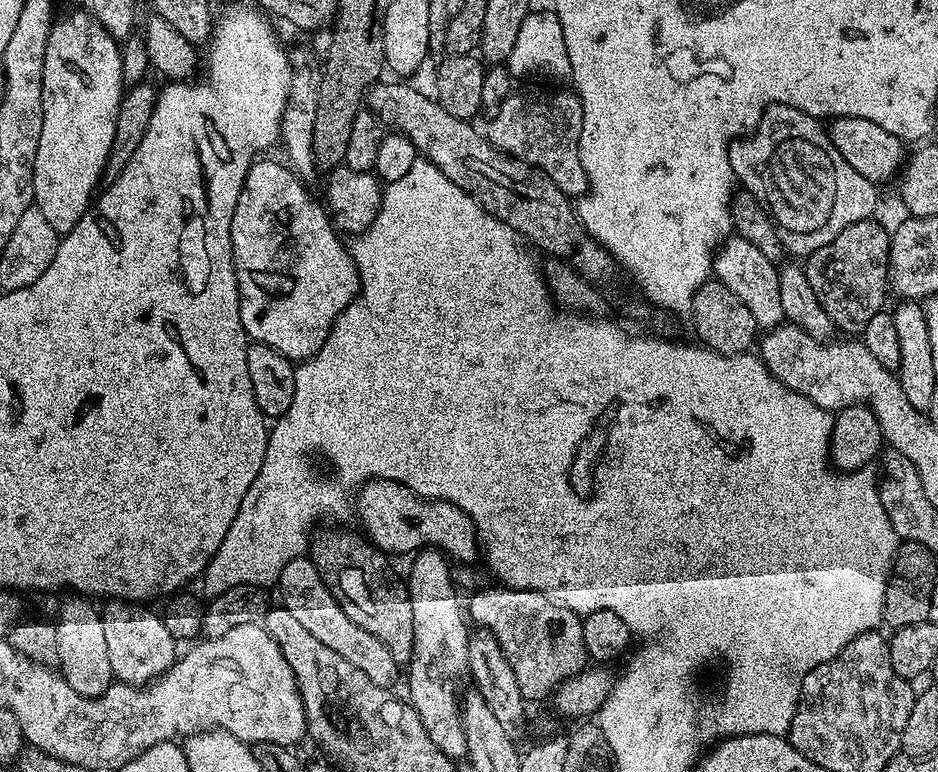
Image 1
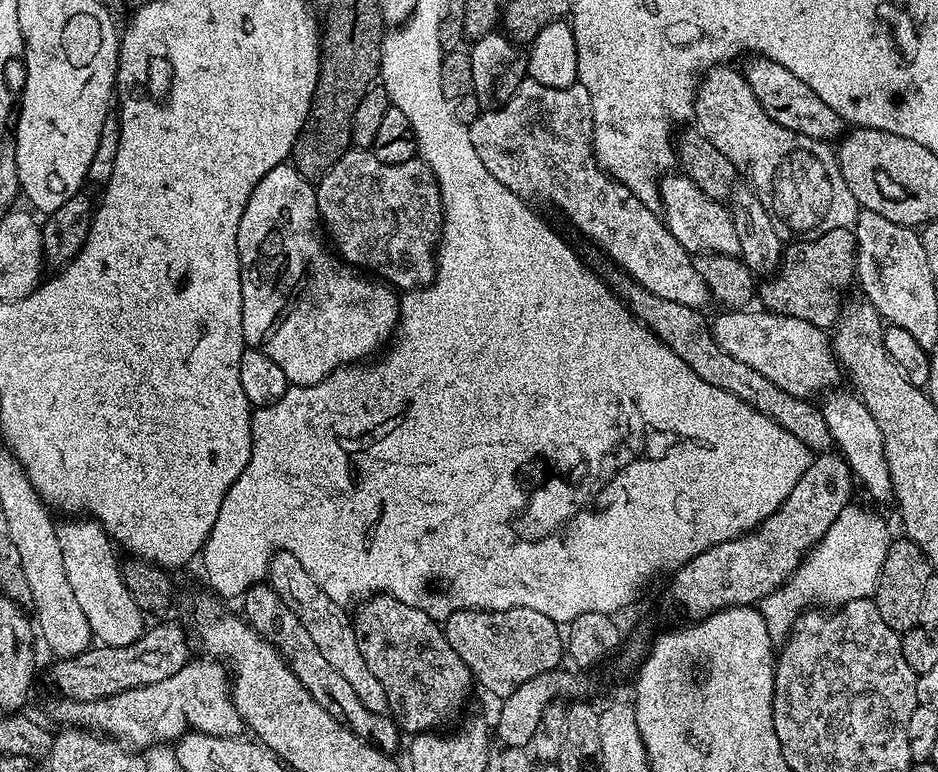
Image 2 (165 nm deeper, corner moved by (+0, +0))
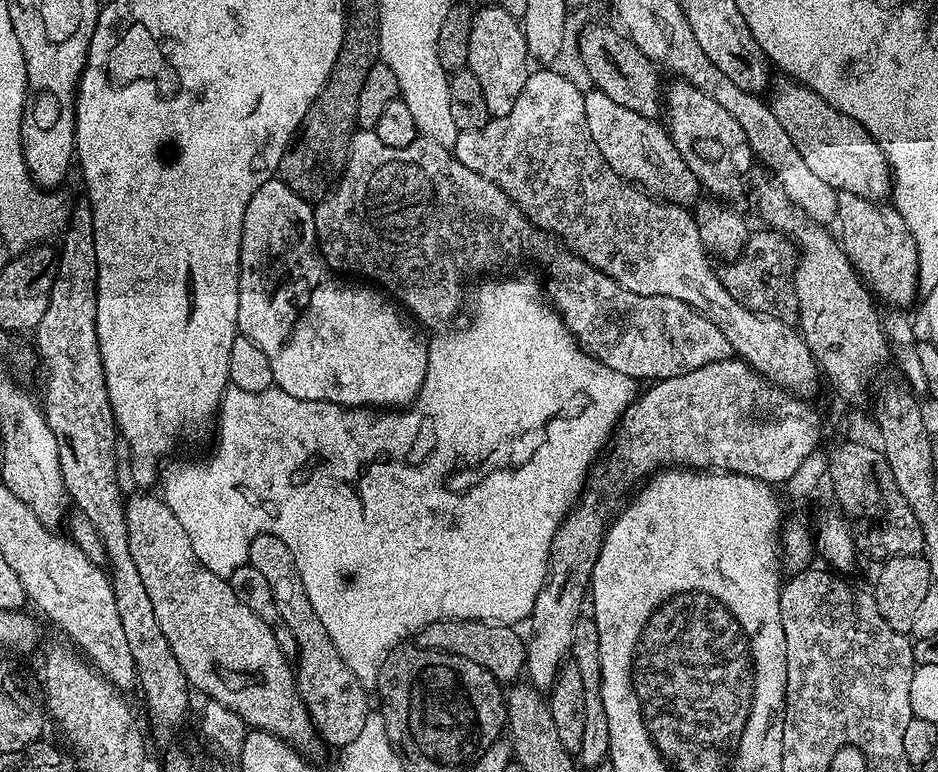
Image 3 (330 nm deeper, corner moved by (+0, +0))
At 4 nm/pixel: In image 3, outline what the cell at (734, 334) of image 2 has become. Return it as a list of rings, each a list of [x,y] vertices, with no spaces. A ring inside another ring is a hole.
[[[357,130],[352,135],[348,163],[340,179],[315,205],[314,226],[320,255],[329,268],[340,274],[357,272],[360,278],[373,276],[377,280],[373,281],[389,297],[399,301],[425,329],[451,325],[448,323],[455,318],[456,311],[463,304],[465,307],[464,283],[471,276],[487,268],[496,268],[507,260],[533,256],[536,260],[544,260],[548,267],[547,299],[563,316],[564,325],[577,344],[610,366],[610,370],[618,370],[618,374],[626,374],[637,382],[655,382],[690,374],[690,370],[698,370],[698,366],[727,360],[733,355],[726,334],[696,308],[678,302],[678,298],[634,294],[626,290],[626,286],[618,286],[614,278],[587,264],[575,252],[557,246],[503,190],[494,186],[494,182],[482,178],[482,174],[474,174],[474,170],[466,170],[466,166],[458,162],[455,151],[446,144],[417,138],[410,146],[395,148],[385,146],[374,130]]]

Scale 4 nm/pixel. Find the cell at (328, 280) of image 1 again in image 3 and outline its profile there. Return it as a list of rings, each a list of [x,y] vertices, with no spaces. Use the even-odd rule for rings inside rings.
[[[273,178],[262,182],[258,190],[250,198],[250,206],[246,206],[246,218],[242,222],[242,242],[240,243],[240,301],[238,302],[238,332],[239,335],[250,338],[266,358],[270,358],[270,370],[274,370],[272,379],[275,387],[286,390],[294,398],[302,398],[310,402],[330,402],[339,404],[341,408],[371,408],[373,410],[403,410],[422,390],[422,382],[426,378],[428,365],[429,341],[424,340],[425,333],[418,327],[417,321],[411,315],[405,314],[398,307],[395,299],[389,298],[379,287],[367,288],[367,283],[351,284],[351,279],[341,278],[328,267],[324,257],[320,255],[316,243],[316,227],[314,226],[314,208],[307,200],[303,200],[286,182]]]

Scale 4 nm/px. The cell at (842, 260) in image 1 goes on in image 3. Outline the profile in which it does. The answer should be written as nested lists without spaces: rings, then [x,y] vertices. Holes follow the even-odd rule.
[[[775,230],[753,231],[748,237],[742,254],[736,260],[729,260],[719,273],[722,286],[730,290],[730,298],[737,300],[742,306],[754,310],[758,314],[770,314],[770,318],[784,320],[787,324],[795,325],[800,318],[798,298],[794,290],[794,270],[798,253],[795,244],[788,237]]]

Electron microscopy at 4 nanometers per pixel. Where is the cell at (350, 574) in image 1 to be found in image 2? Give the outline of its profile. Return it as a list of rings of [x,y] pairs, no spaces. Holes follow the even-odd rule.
[[[373,594],[363,602],[355,605],[356,612],[351,613],[354,638],[358,642],[358,650],[362,650],[362,658],[366,658],[366,666],[378,682],[382,682],[382,690],[386,690],[388,712],[405,733],[436,730],[443,720],[448,720],[460,708],[468,687],[473,687],[472,672],[454,654],[454,646],[446,642],[444,629],[437,621],[430,618],[415,606],[406,606],[401,600],[387,594]]]

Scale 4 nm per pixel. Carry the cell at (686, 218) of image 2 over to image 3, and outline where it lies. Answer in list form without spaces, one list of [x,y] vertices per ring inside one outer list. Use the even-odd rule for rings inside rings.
[[[595,90],[585,91],[584,105],[590,138],[594,138],[594,146],[619,176],[666,204],[692,206],[701,199],[700,179],[694,174],[694,170],[690,170],[690,166],[686,166],[682,154],[678,154],[663,123],[642,118],[642,114],[634,114],[634,110],[618,106],[618,102],[613,102],[606,98],[606,94]]]

